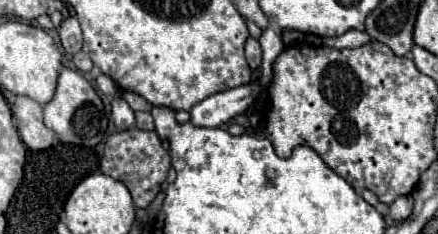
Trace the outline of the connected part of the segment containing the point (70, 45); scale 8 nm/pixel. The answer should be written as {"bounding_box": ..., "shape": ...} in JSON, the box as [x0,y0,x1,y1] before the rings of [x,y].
{"bounding_box":[58,16,82,54],"shape":[[[74,16],[66,18],[60,28],[58,28],[58,36],[60,36],[60,42],[66,50],[66,54],[76,54],[82,50],[82,30],[80,30],[80,24]]]}

